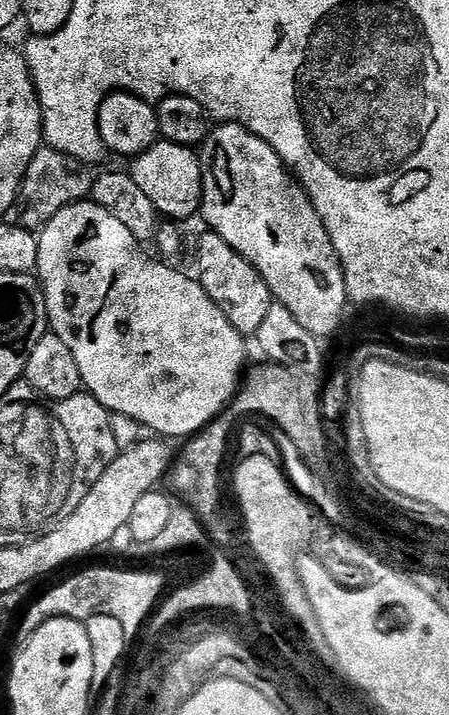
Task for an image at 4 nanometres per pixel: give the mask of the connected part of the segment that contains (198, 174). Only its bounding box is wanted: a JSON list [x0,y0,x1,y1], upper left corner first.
[130,139,204,222]

